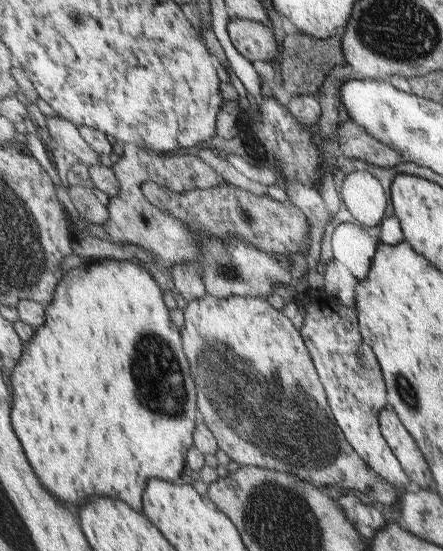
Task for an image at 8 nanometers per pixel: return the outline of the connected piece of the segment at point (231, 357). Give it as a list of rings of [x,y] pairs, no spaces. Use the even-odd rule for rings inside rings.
[[[207,295],[189,301],[182,311],[183,343],[191,360],[191,372],[195,372],[201,390],[198,395],[200,420],[213,434],[217,449],[238,465],[256,465],[287,472],[317,488],[338,486],[349,489],[349,492],[361,492],[378,507],[398,502],[405,491],[393,488],[367,466],[335,425],[309,352],[285,313],[256,297],[218,299]]]

